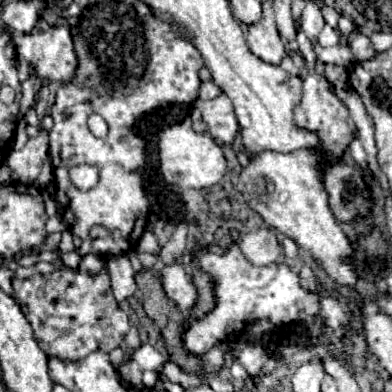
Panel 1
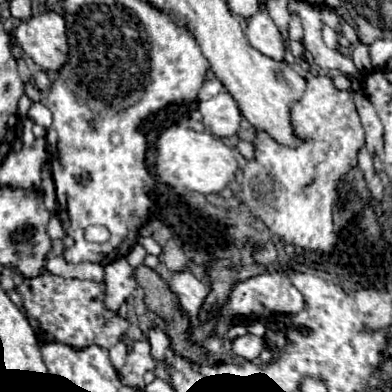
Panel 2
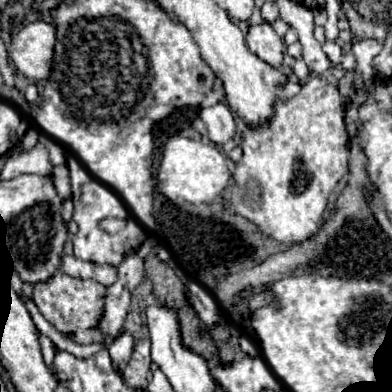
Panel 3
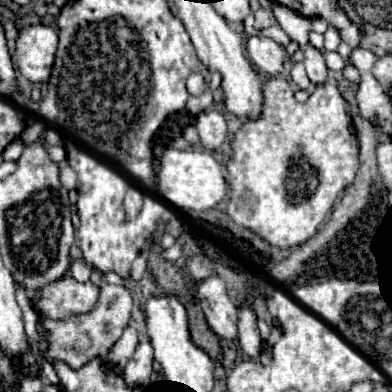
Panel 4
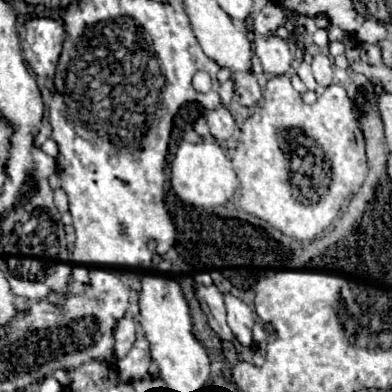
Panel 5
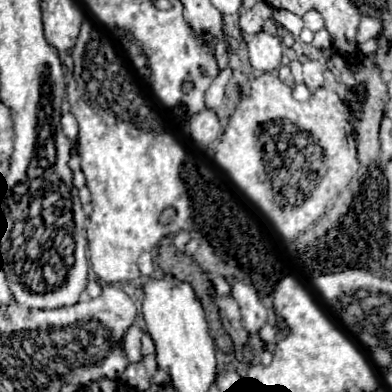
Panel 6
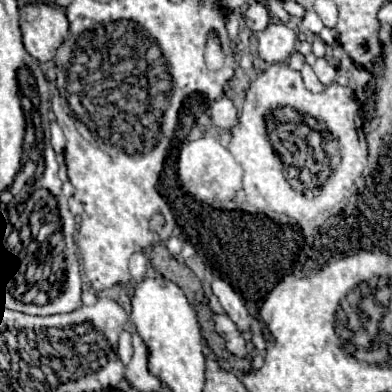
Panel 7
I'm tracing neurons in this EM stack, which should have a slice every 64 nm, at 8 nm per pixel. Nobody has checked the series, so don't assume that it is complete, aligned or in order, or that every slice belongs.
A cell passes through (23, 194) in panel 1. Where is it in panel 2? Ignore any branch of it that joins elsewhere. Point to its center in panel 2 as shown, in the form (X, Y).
(10, 228)

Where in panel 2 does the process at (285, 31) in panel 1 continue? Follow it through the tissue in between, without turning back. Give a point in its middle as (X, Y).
(278, 9)

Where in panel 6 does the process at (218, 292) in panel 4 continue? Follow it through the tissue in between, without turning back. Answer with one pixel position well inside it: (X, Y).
(231, 320)

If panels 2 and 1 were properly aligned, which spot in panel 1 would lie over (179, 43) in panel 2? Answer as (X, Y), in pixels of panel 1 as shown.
(179, 40)

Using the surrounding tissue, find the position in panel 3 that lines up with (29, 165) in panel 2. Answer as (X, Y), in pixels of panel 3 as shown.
(41, 154)

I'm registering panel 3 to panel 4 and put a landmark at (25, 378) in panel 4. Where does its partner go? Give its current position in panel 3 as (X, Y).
(29, 378)

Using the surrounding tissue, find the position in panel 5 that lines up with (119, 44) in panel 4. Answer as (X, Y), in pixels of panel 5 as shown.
(125, 40)

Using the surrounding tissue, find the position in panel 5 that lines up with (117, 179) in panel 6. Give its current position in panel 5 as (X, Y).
(101, 203)

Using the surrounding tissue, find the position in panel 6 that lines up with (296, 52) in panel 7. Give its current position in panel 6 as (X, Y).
(286, 59)

